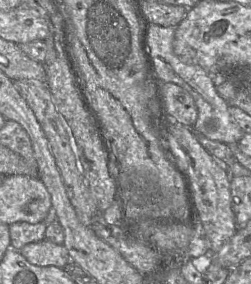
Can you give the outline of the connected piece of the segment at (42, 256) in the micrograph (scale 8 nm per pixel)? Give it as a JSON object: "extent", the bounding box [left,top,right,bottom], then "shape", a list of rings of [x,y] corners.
{"extent":[20,239,70,268],"shape":[[[46,239],[25,245],[20,253],[28,262],[40,267],[64,268],[70,261],[68,250],[63,244],[57,245]]]}

